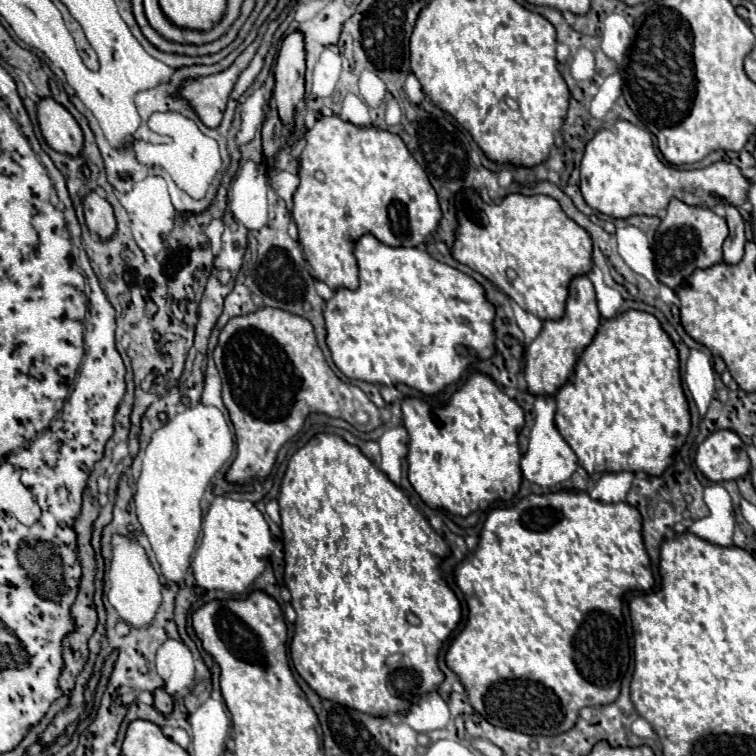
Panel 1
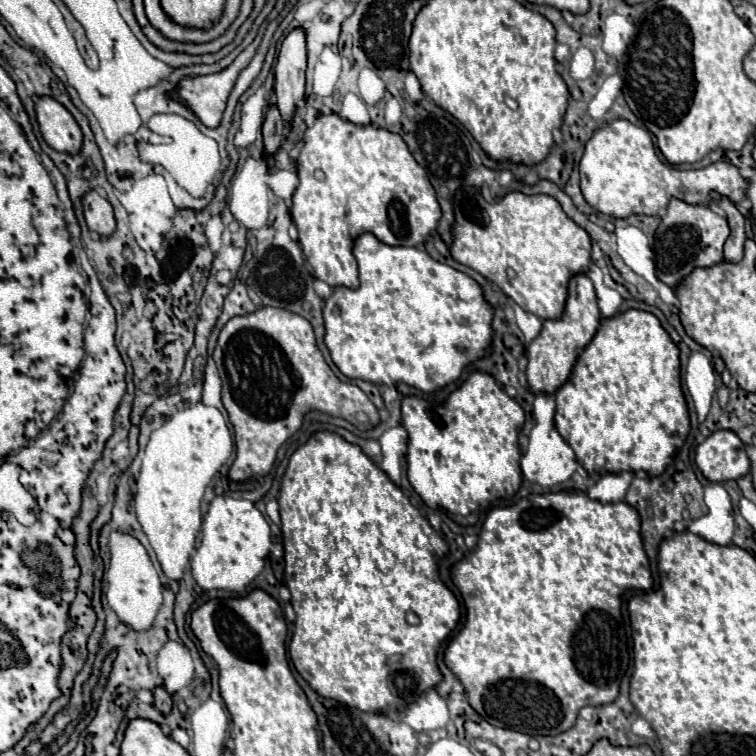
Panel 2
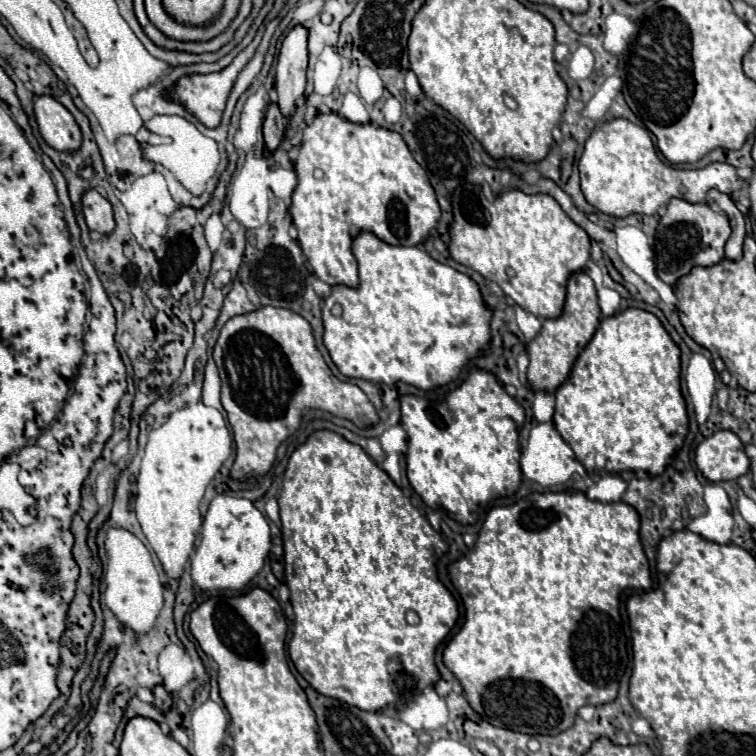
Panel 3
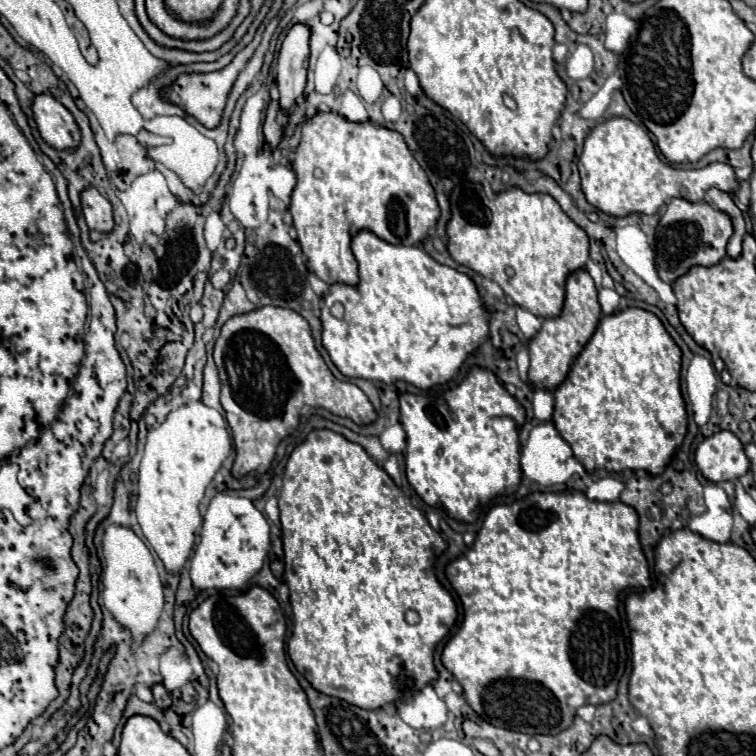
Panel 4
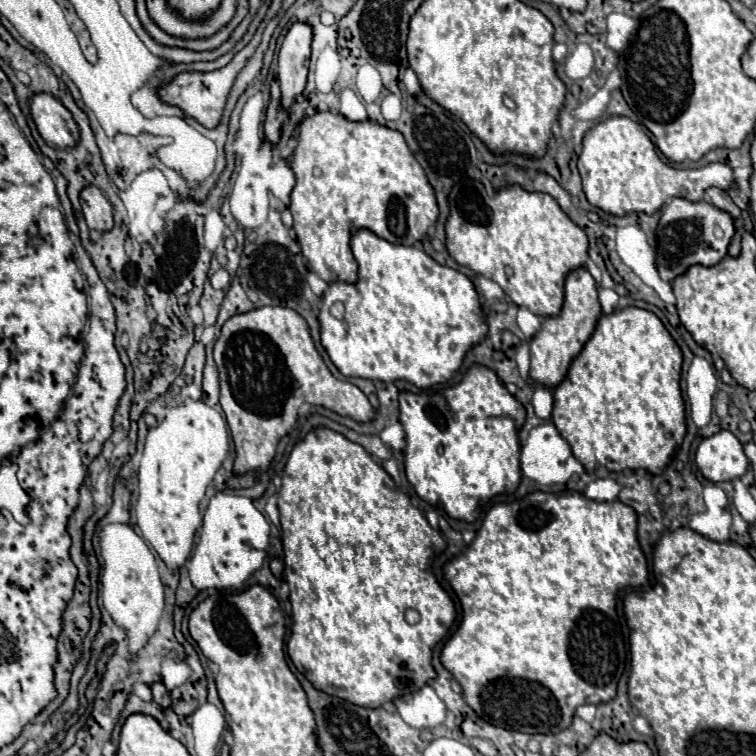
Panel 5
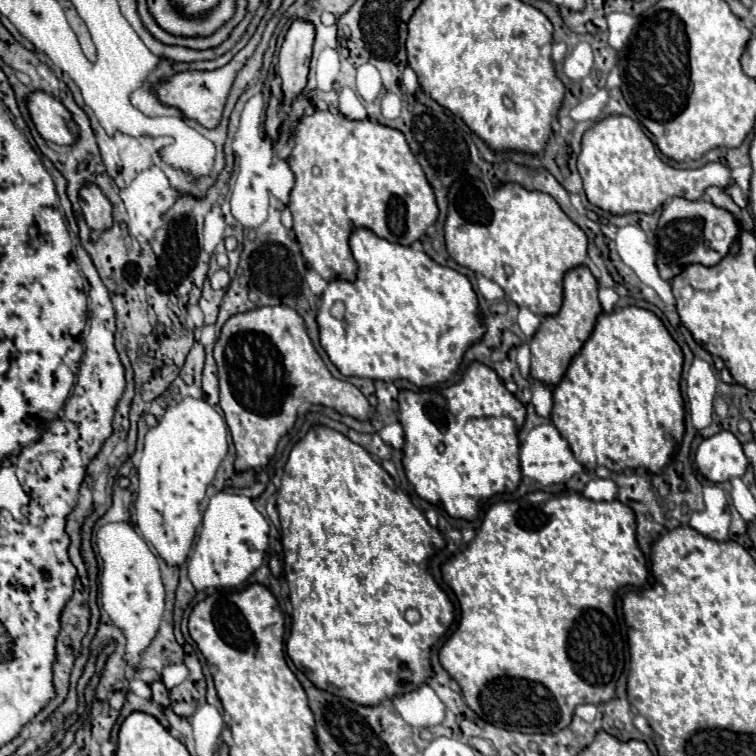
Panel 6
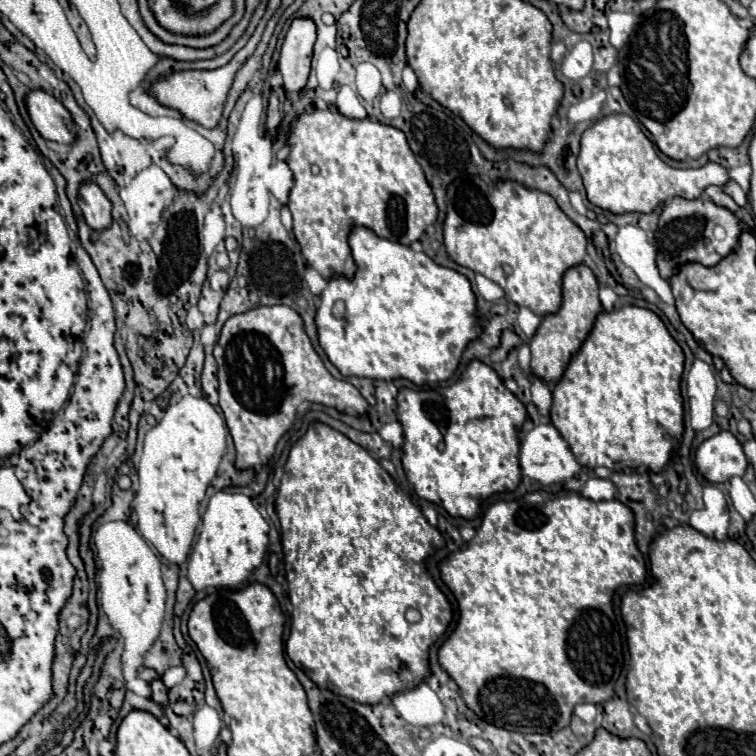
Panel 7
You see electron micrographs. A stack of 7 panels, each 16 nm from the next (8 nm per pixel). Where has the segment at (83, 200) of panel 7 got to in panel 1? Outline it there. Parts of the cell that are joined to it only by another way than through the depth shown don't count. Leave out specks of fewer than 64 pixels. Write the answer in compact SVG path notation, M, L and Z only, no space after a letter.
M90 192L84 198L84 216L90 232L96 234L100 240L108 240L116 232L116 218L112 206L96 192Z

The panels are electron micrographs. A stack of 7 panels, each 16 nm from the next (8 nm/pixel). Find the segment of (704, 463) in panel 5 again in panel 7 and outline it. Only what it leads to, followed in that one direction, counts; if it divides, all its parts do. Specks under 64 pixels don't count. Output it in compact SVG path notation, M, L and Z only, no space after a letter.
M718 432L698 446L696 466L706 480L726 482L732 476L742 476L746 472L748 458L732 432Z

